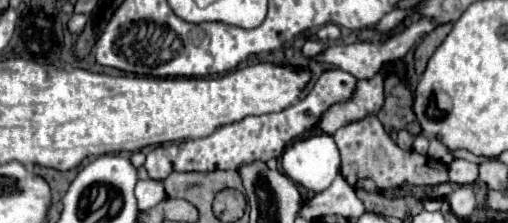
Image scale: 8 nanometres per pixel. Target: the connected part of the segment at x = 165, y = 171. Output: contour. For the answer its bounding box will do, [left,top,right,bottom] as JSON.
[146,69,356,179]

